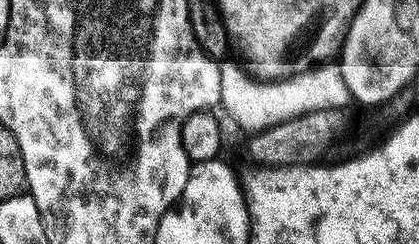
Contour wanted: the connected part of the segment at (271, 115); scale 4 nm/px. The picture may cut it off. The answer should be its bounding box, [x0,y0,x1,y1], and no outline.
[219,64,351,135]

